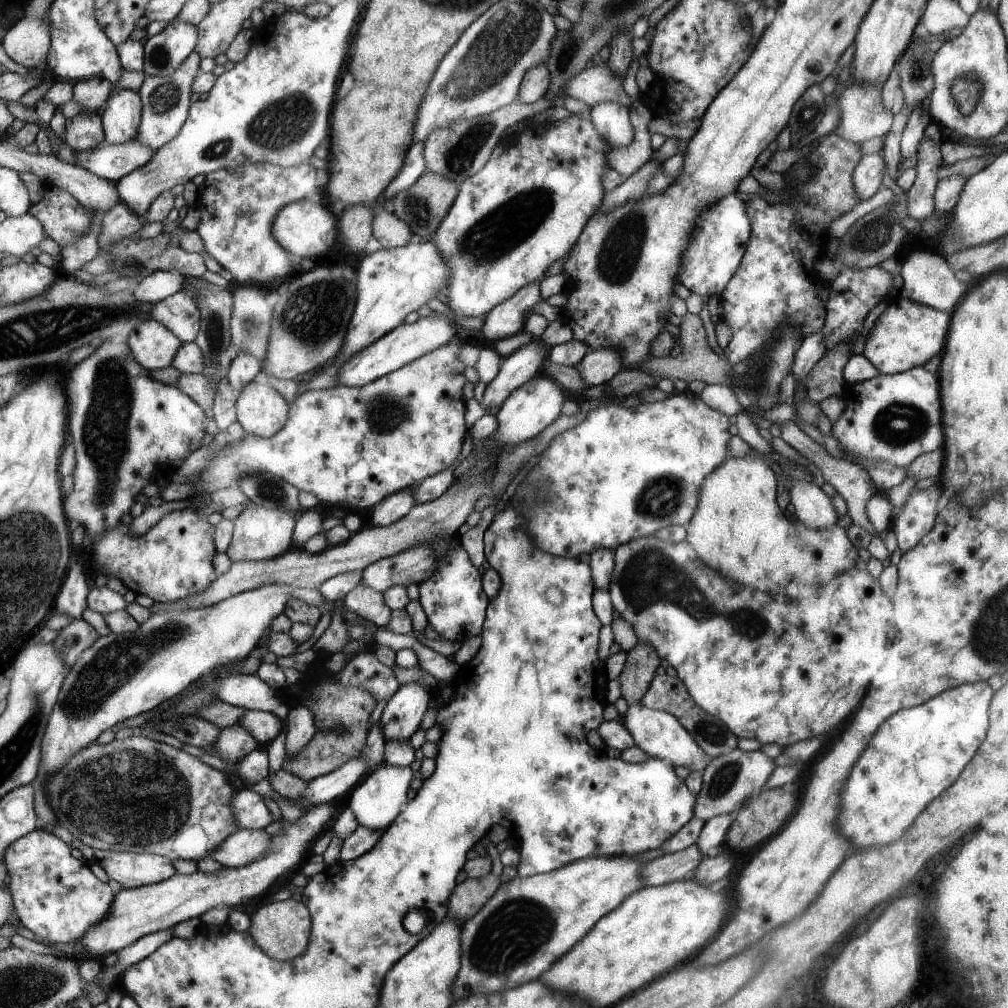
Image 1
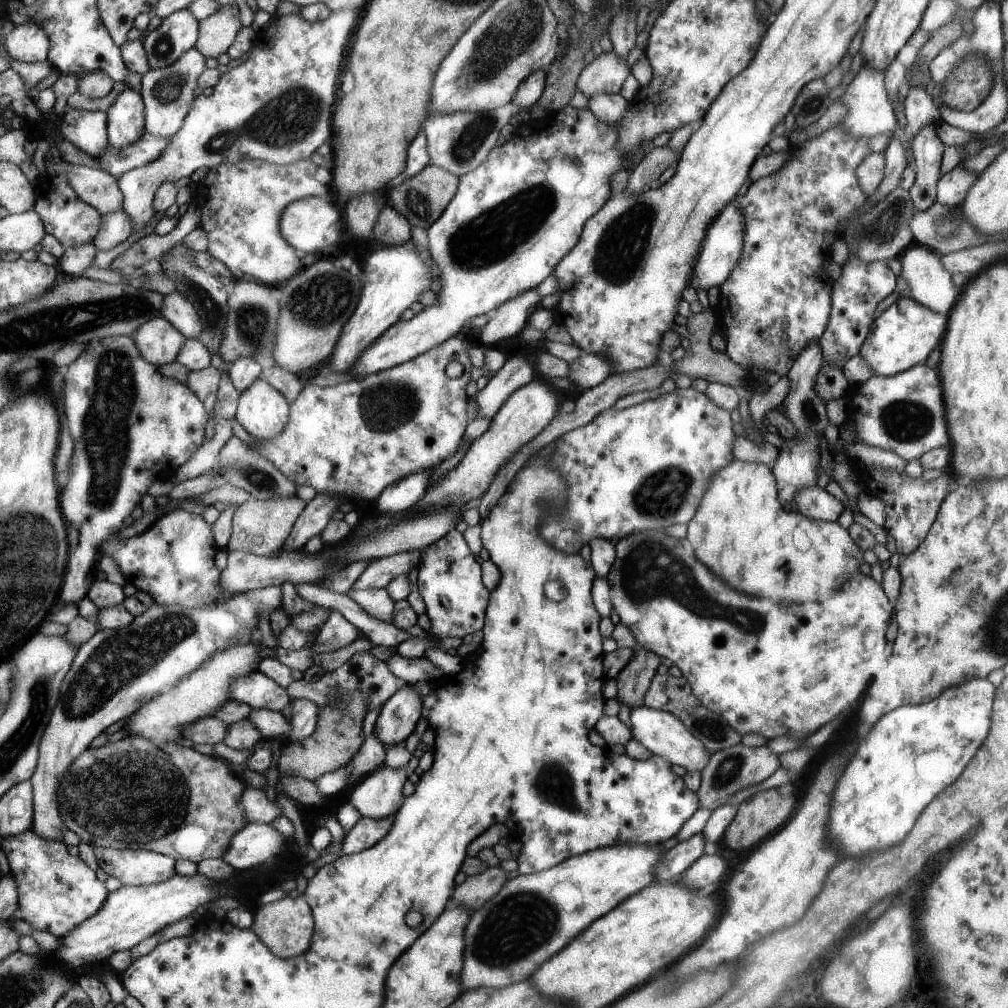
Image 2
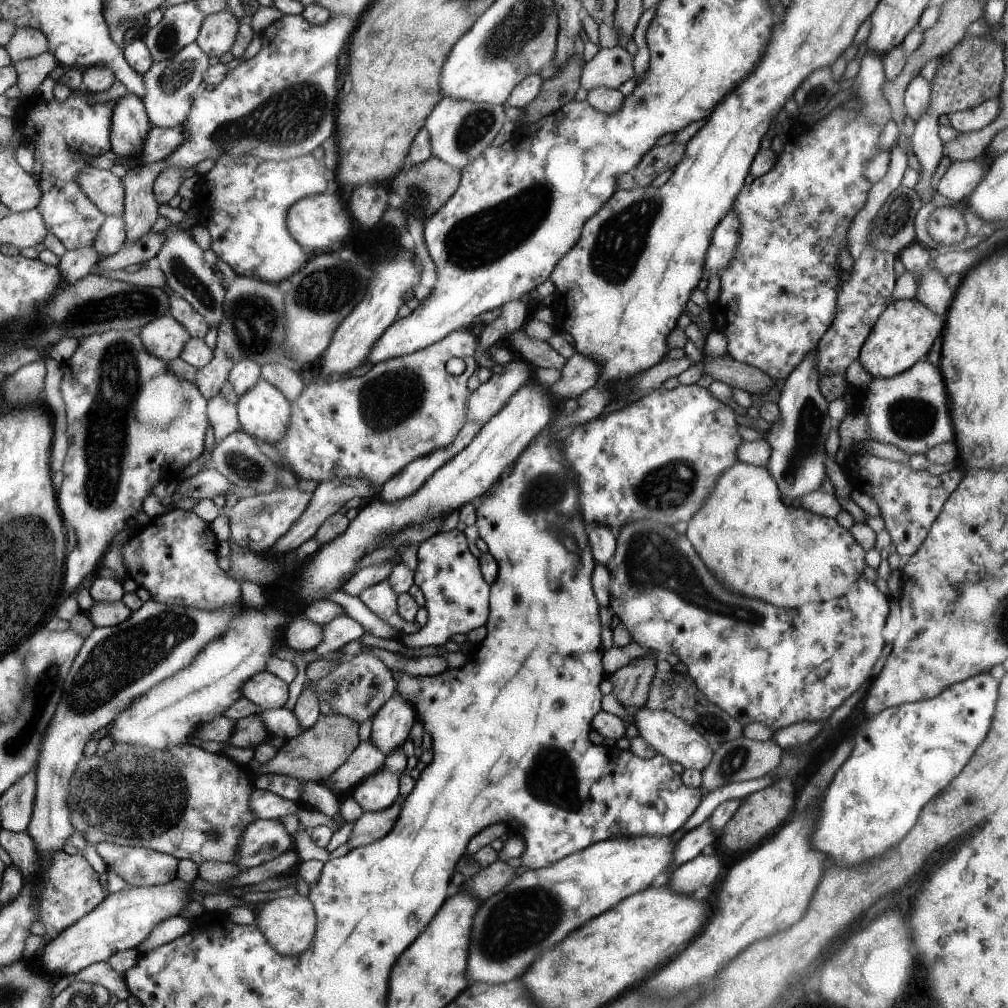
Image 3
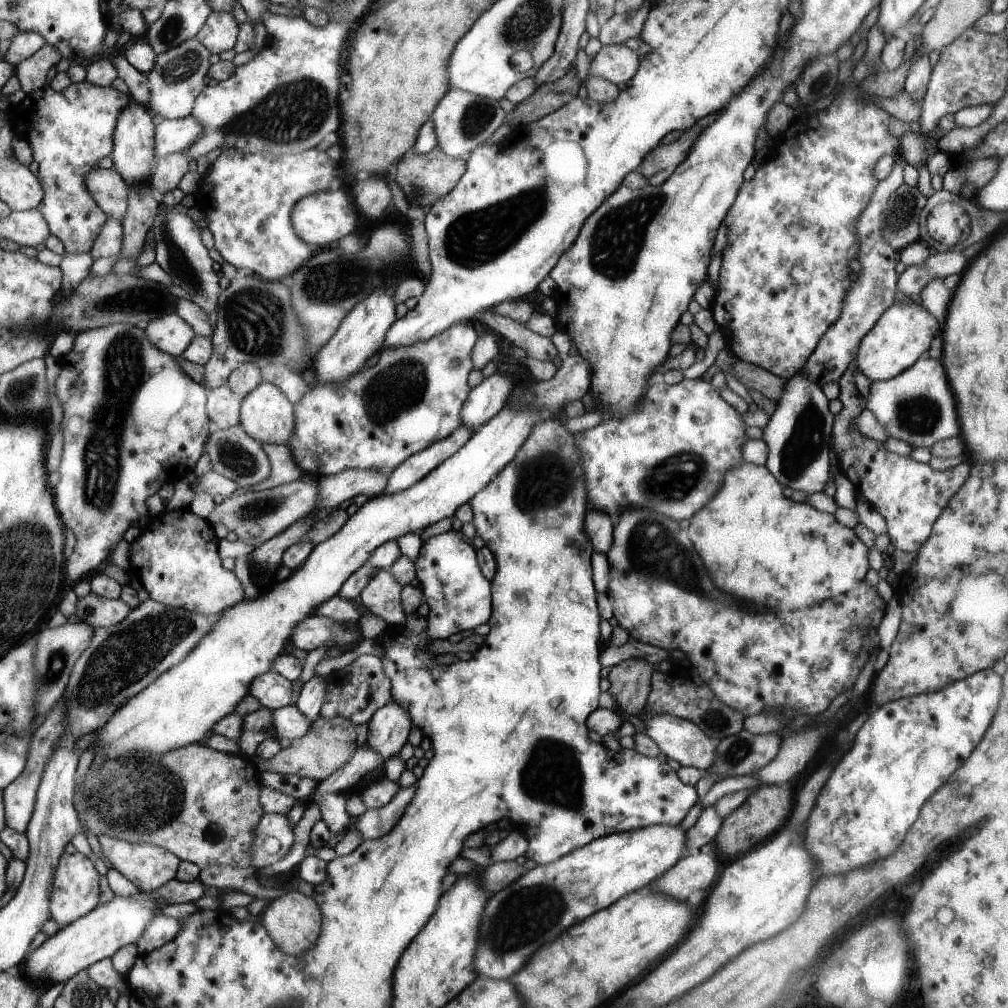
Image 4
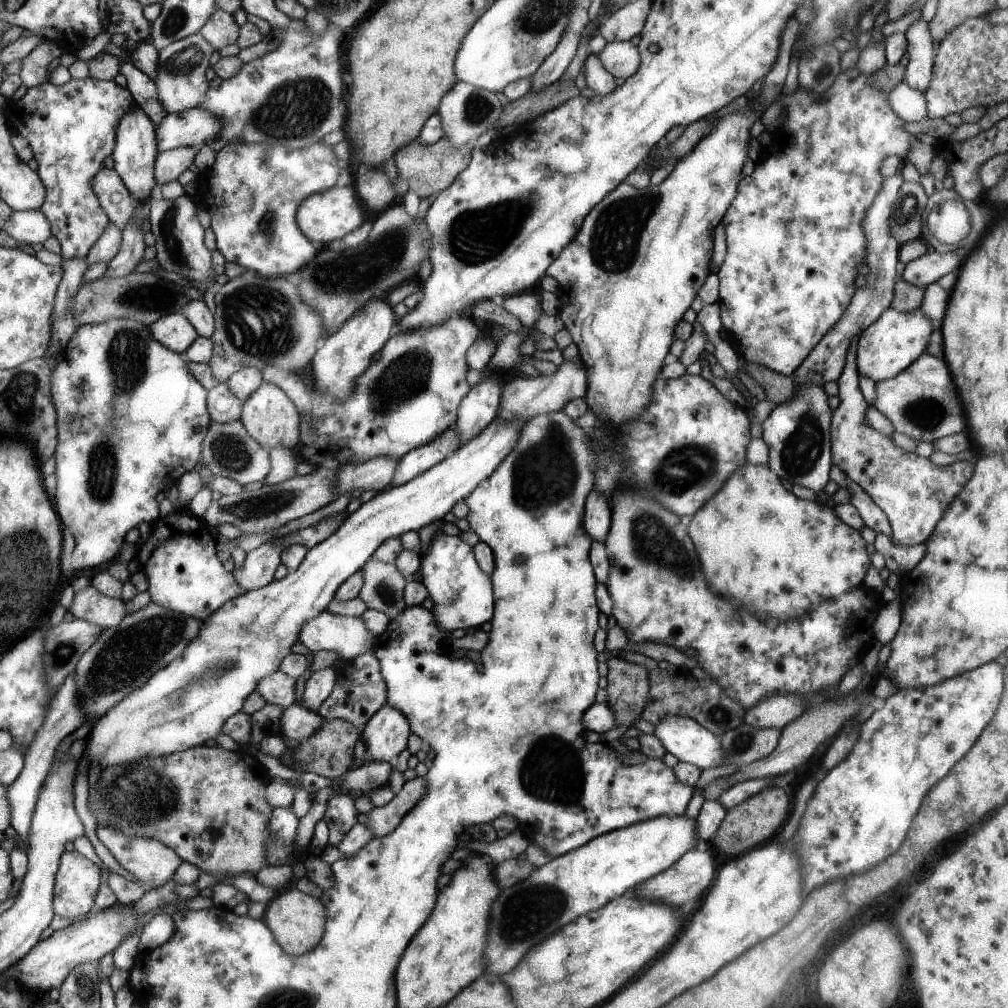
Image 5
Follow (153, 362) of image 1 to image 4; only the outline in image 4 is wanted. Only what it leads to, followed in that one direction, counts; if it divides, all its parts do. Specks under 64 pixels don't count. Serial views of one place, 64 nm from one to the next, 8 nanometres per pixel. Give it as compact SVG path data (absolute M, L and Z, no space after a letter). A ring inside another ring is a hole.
M177 312L154 319L147 324L144 332L150 344L158 348L158 352L166 352L177 358L180 358L195 337L192 327Z

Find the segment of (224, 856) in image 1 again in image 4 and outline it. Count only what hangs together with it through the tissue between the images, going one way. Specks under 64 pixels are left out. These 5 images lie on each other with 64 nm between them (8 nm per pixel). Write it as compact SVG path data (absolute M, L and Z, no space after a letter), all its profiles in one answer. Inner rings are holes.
M266 813L257 824L257 838L253 840L253 863L256 869L269 867L289 855L295 841L294 825L286 813ZM274 838L280 842L276 852L264 848L264 840Z

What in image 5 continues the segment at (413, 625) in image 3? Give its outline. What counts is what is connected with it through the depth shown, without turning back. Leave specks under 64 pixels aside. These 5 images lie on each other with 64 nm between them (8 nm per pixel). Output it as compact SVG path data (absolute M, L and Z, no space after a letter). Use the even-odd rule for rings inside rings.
M370 557L362 566L364 586L359 597L366 603L367 608L384 612L390 619L395 619L407 605L403 590L408 579L401 573L395 562L382 562Z

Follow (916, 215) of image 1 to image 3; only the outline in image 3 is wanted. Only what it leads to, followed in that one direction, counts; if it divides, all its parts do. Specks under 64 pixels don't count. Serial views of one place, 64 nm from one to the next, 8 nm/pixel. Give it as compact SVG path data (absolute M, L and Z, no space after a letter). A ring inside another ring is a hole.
M966 35L948 52L948 60L942 68L936 70L932 80L932 102L930 112L922 116L916 123L914 134L910 140L912 150L921 166L918 184L914 186L914 192L920 196L922 204L928 204L936 190L931 185L932 177L936 173L938 165L945 156L944 143L939 138L939 118L957 111L974 109L986 100L1001 95L1001 88L1005 81L1005 46L1000 42L994 42L992 38L985 36Z

